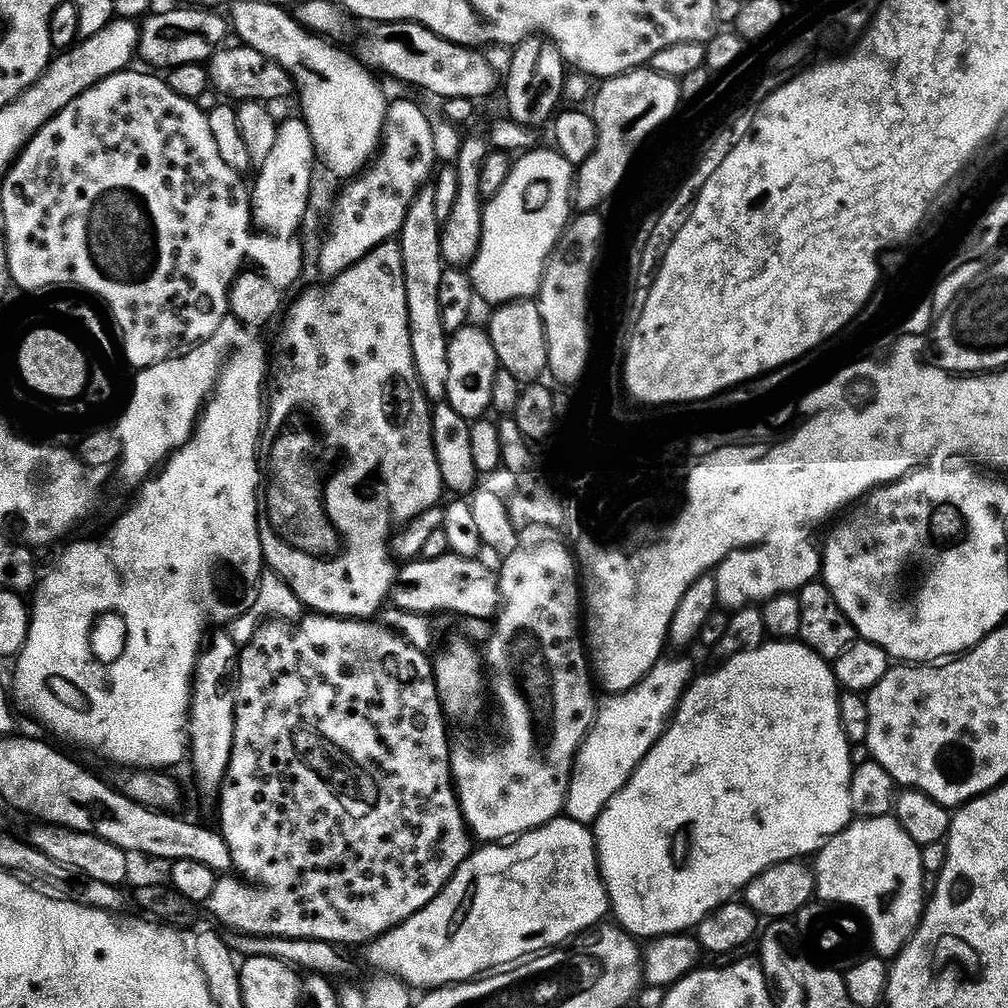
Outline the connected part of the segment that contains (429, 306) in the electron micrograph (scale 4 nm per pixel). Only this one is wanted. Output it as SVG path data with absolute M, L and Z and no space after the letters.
M432 186L420 189L406 214L404 228L398 235L400 254L404 263L404 282L408 299L408 322L412 335L412 353L420 387L429 401L443 401L447 394L450 363L447 361L449 333L442 326L440 286L446 271L444 257L440 254L442 228L435 216L435 190Z

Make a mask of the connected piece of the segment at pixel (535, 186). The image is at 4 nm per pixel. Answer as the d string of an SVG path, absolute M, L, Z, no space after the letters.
M538 151L517 155L505 184L484 204L484 229L480 235L480 250L470 265L470 279L473 293L491 306L532 300L539 293L545 268L574 216L574 166L560 151Z

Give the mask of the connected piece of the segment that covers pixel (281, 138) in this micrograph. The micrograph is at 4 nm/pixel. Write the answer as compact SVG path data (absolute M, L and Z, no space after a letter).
M303 119L288 120L277 130L277 141L266 162L256 172L256 185L250 188L252 219L261 233L283 238L295 237L312 196L312 163L317 163L316 147Z

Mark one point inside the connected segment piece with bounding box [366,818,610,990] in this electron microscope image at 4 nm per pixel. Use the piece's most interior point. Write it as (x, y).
(509, 901)

